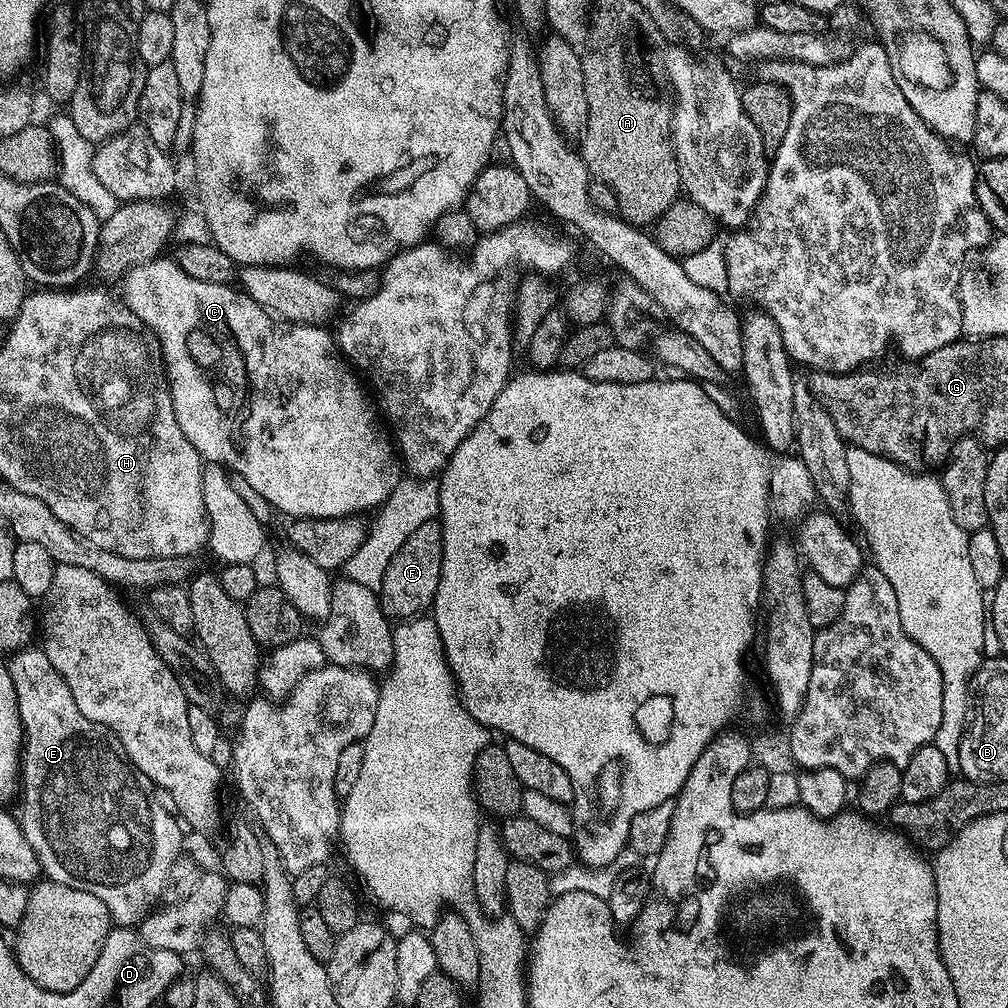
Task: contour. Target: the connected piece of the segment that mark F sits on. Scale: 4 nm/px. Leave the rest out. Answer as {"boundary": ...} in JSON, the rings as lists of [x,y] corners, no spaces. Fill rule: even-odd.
{"boundary":[[[439,519],[422,522],[406,542],[402,542],[402,550],[390,558],[390,566],[386,566],[386,574],[378,589],[380,605],[384,613],[396,622],[413,619],[431,609],[438,578],[442,574],[442,550],[444,549],[444,530]]]}

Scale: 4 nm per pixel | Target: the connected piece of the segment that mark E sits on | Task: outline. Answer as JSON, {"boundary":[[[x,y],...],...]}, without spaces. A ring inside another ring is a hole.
{"boundary":[[[27,646],[19,651],[13,651],[10,656],[12,660],[7,661],[8,673],[14,684],[14,694],[16,695],[16,705],[18,706],[22,729],[22,763],[20,765],[22,791],[18,796],[18,801],[20,800],[20,812],[18,811],[20,828],[26,834],[26,842],[30,842],[30,846],[34,846],[34,854],[40,863],[41,873],[49,881],[97,895],[117,925],[139,925],[140,921],[145,920],[148,913],[157,907],[158,901],[164,895],[166,874],[170,874],[170,866],[176,857],[181,855],[181,821],[171,811],[168,813],[164,809],[165,801],[158,795],[157,789],[150,782],[150,778],[146,778],[146,774],[142,774],[142,770],[138,770],[129,762],[128,757],[124,754],[122,742],[118,742],[116,735],[106,726],[102,726],[98,722],[90,722],[90,718],[86,718],[86,714],[82,714],[82,710],[78,710],[78,706],[70,694],[70,686],[66,686],[62,674],[58,674],[54,670],[54,662],[50,662],[50,658],[46,658],[43,647],[34,647]]]}

